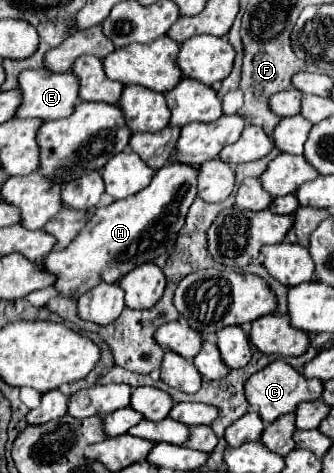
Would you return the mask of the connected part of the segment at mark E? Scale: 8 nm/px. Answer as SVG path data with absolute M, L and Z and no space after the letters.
M42 67L42 69L32 69L32 71L22 71L18 81L22 89L22 105L16 117L38 117L44 121L52 121L52 119L62 119L62 117L72 115L72 109L76 107L78 91L80 91L80 81L72 71L48 73L48 69Z

